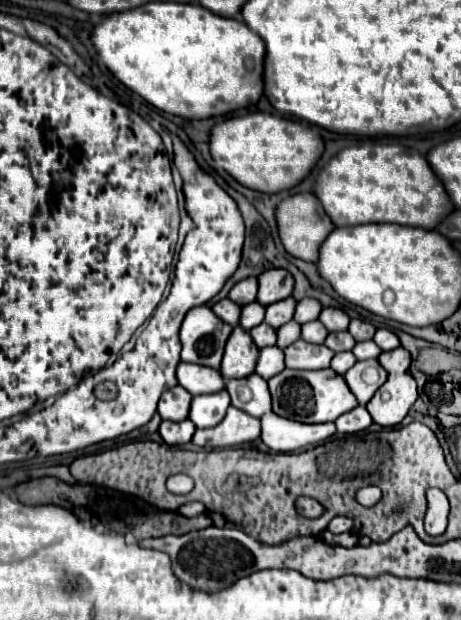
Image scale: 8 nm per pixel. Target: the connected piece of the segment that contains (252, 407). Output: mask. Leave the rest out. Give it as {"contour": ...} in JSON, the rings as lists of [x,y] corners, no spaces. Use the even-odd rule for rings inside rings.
{"contour":[[[256,373],[242,379],[230,379],[226,383],[226,391],[232,397],[232,405],[246,411],[252,417],[262,417],[266,411],[272,409],[268,383]]]}

